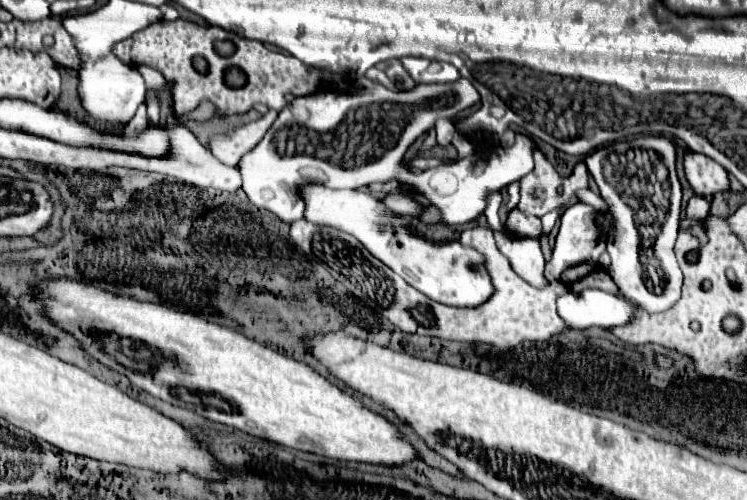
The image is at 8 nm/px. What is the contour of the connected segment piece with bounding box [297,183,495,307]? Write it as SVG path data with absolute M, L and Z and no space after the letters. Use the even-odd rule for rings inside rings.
M299 185L299 197L305 201L305 219L317 225L337 227L357 237L365 249L401 275L411 287L425 293L437 303L451 307L479 307L495 293L493 281L485 267L485 257L463 245L459 239L433 243L425 237L409 231L409 219L393 213L381 199L375 199L369 191L329 189L325 185ZM367 205L369 209L363 209Z

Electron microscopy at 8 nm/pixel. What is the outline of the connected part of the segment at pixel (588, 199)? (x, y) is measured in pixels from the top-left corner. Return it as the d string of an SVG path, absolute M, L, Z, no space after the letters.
M589 188L578 190L576 195L581 201L593 206L596 211L608 211L608 206L605 201L603 201L602 197L592 192Z

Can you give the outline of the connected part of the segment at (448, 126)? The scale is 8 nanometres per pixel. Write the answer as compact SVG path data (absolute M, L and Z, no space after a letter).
M439 119L435 123L435 129L437 129L437 143L439 145L449 145L451 143L451 137L455 133L455 125L449 121L449 119Z

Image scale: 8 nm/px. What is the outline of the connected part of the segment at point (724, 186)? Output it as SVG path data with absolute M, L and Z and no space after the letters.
M687 151L683 157L685 177L695 191L695 195L701 197L713 197L717 193L729 191L729 173L723 169L717 161L703 153Z

